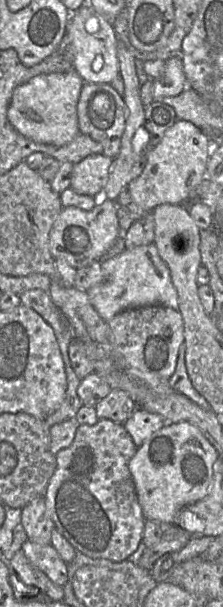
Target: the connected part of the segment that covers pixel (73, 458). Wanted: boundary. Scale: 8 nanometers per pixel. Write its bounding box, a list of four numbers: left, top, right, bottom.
[45,419,145,562]

